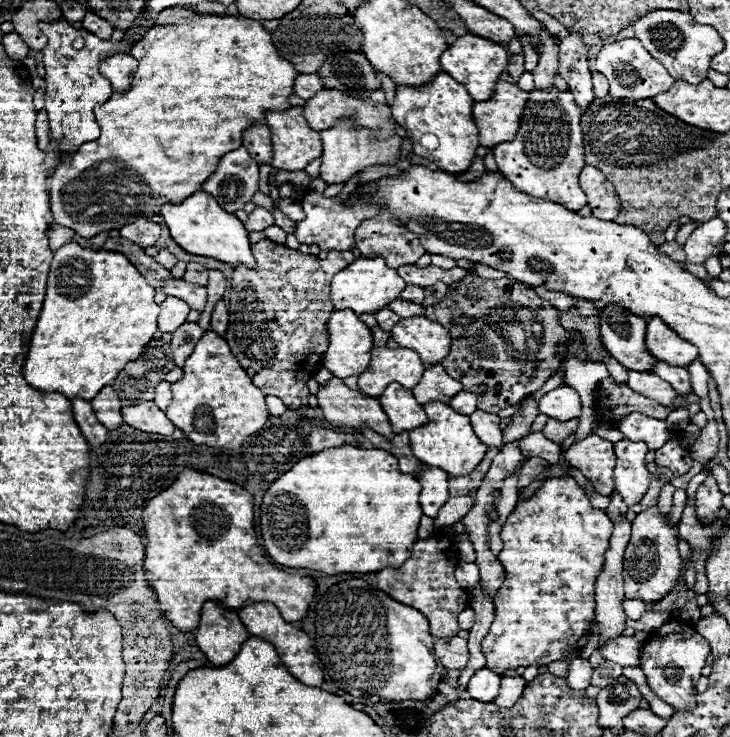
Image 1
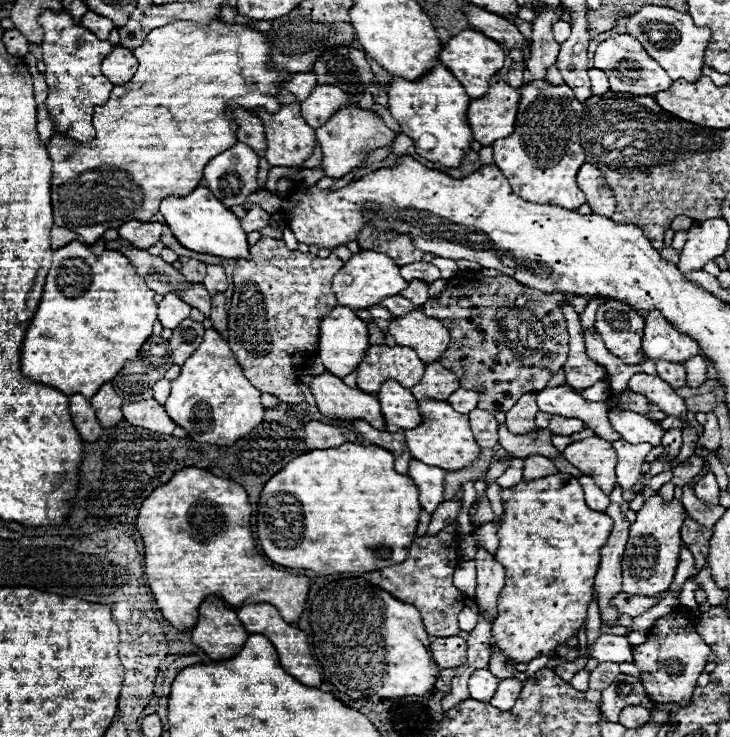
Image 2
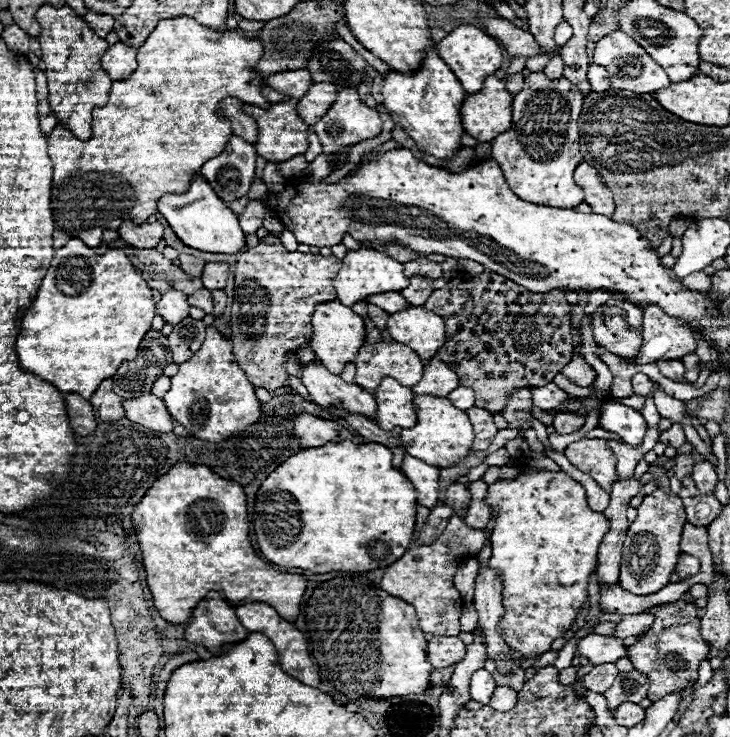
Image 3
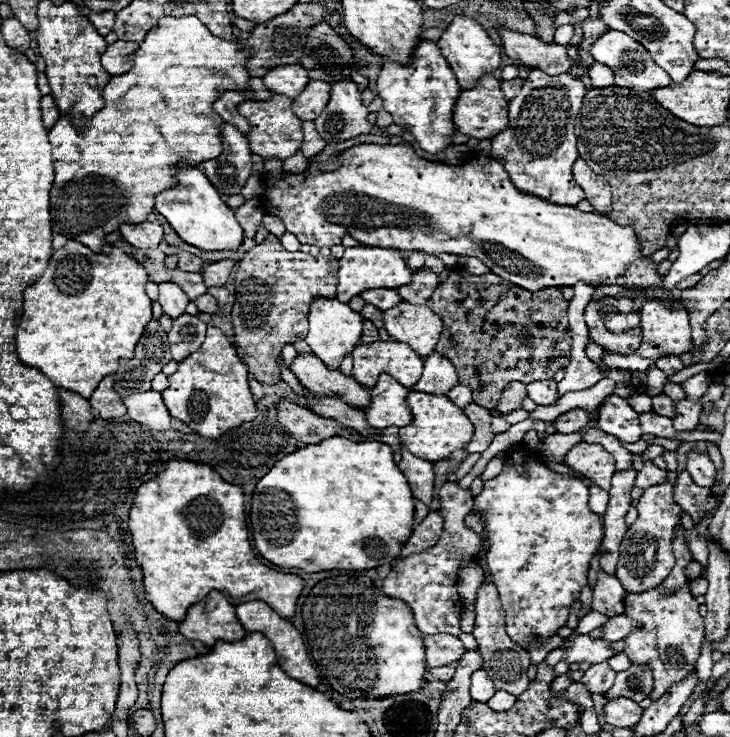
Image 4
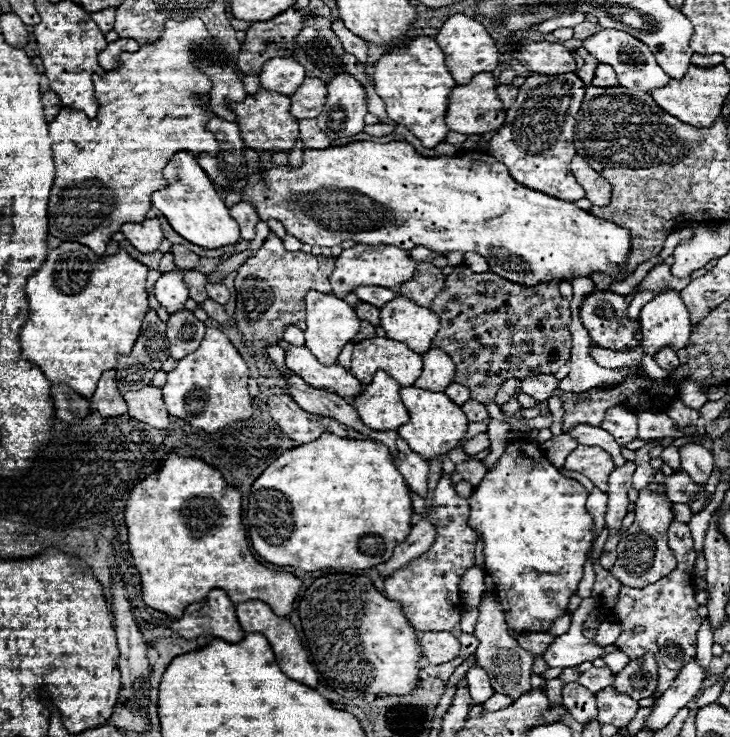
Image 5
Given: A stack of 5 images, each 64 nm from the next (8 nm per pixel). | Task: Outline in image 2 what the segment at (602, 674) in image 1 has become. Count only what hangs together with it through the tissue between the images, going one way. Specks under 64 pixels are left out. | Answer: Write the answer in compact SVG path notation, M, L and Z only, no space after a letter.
M600 662L592 672L590 672L590 688L594 690L604 690L614 678L620 674L620 666L616 662Z

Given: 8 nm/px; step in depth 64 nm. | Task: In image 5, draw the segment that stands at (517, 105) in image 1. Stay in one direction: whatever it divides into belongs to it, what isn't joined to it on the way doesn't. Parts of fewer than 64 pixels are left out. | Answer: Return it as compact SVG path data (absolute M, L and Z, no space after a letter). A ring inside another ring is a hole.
M490 72L478 74L466 86L456 86L452 90L448 112L446 112L446 124L448 124L448 128L454 130L454 132L460 132L460 134L478 134L478 136L500 130L502 124L504 124L506 112L504 112L504 106L502 106L498 94L496 94L496 86L498 86L496 78ZM498 112L500 112L500 120L498 120Z

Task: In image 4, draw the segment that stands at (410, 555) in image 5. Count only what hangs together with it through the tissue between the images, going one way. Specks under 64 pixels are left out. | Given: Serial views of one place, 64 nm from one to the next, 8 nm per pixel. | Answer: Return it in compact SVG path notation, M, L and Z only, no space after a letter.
M432 510L422 524L412 532L410 540L406 542L406 546L402 548L400 556L396 560L402 560L402 556L410 556L412 552L422 552L424 548L432 548L432 544L436 544L436 540L440 538L440 532L444 528L444 518L438 510Z

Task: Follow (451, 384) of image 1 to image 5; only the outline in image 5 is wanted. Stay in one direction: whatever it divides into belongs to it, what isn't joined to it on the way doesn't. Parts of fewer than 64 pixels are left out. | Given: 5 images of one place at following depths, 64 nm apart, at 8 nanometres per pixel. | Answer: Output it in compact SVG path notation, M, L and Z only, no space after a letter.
M430 348L422 358L424 358L424 370L420 378L414 382L414 386L428 388L430 392L444 392L444 388L448 388L448 384L454 382L452 358L438 348Z

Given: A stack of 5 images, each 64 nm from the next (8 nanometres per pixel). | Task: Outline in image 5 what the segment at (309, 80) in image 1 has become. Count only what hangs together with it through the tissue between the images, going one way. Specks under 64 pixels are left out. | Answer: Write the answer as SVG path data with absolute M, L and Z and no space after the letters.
M272 58L262 68L260 84L264 90L292 96L292 92L300 88L304 78L306 78L306 72L298 62L288 58Z

